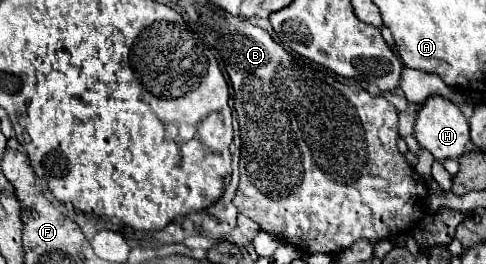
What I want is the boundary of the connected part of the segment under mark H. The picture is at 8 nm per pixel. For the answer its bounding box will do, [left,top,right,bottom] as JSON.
[414,96,470,160]

